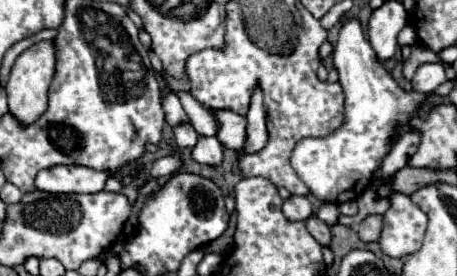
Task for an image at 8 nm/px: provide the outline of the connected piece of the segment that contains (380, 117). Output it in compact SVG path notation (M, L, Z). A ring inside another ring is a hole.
M357 19L343 25L333 49L333 67L339 71L339 83L345 93L345 123L329 137L303 139L297 143L291 163L309 191L327 203L345 203L357 199L389 151L389 139L397 135L395 127L405 125L425 99L421 93L399 89L393 77L377 59L373 47L363 35Z

